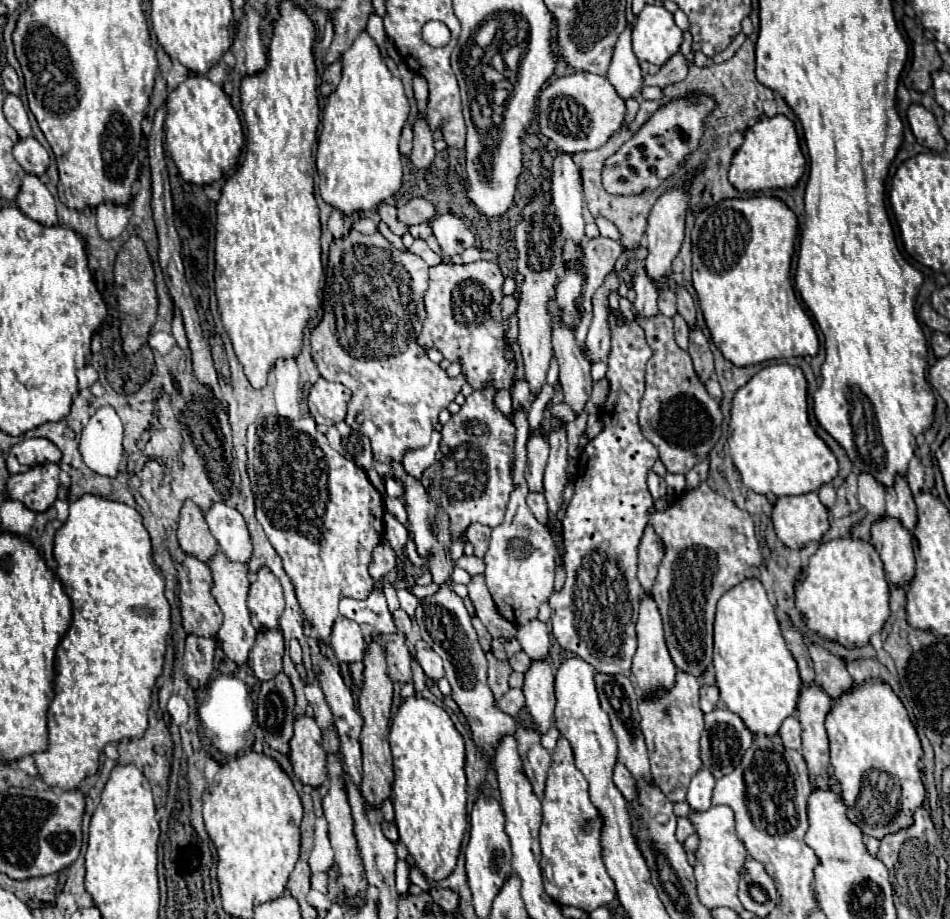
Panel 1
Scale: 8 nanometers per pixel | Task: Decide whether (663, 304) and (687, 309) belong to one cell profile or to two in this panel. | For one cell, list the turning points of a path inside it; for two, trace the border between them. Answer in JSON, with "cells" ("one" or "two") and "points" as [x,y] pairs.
{"cells":"two","points":[[673,288],[675,289],[675,293],[677,294],[677,313]]}

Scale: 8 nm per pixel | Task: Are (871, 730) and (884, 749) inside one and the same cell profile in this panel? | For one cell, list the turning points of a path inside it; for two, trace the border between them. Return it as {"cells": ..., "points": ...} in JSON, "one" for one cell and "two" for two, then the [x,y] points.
{"cells":"one","points":[[878,749]]}

